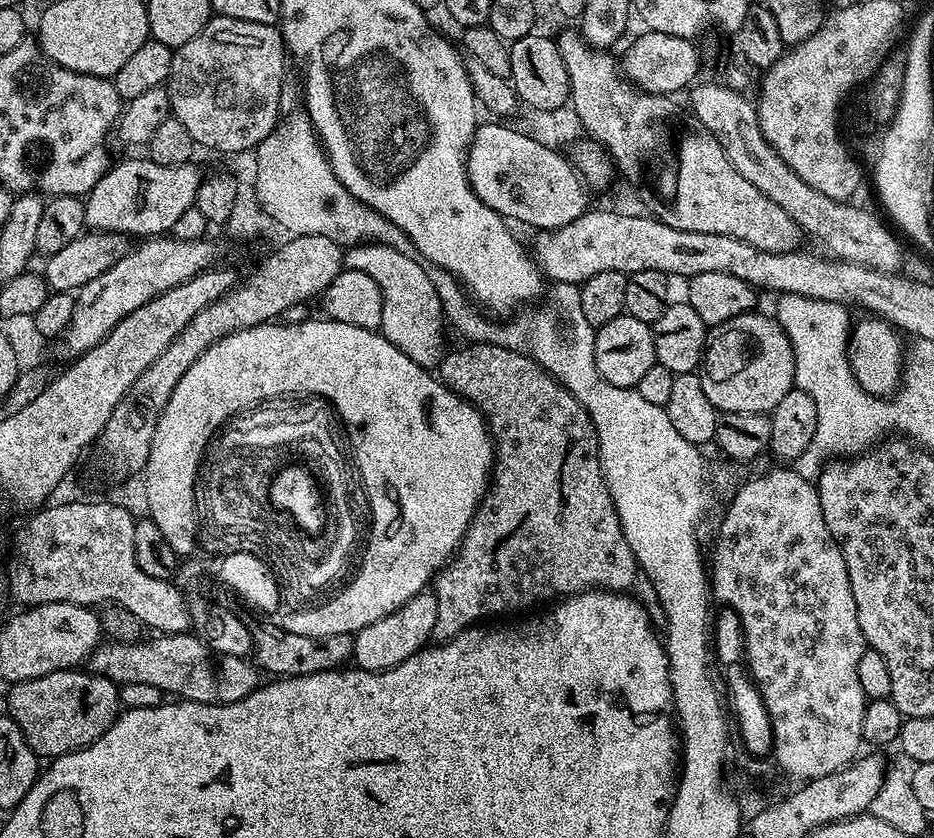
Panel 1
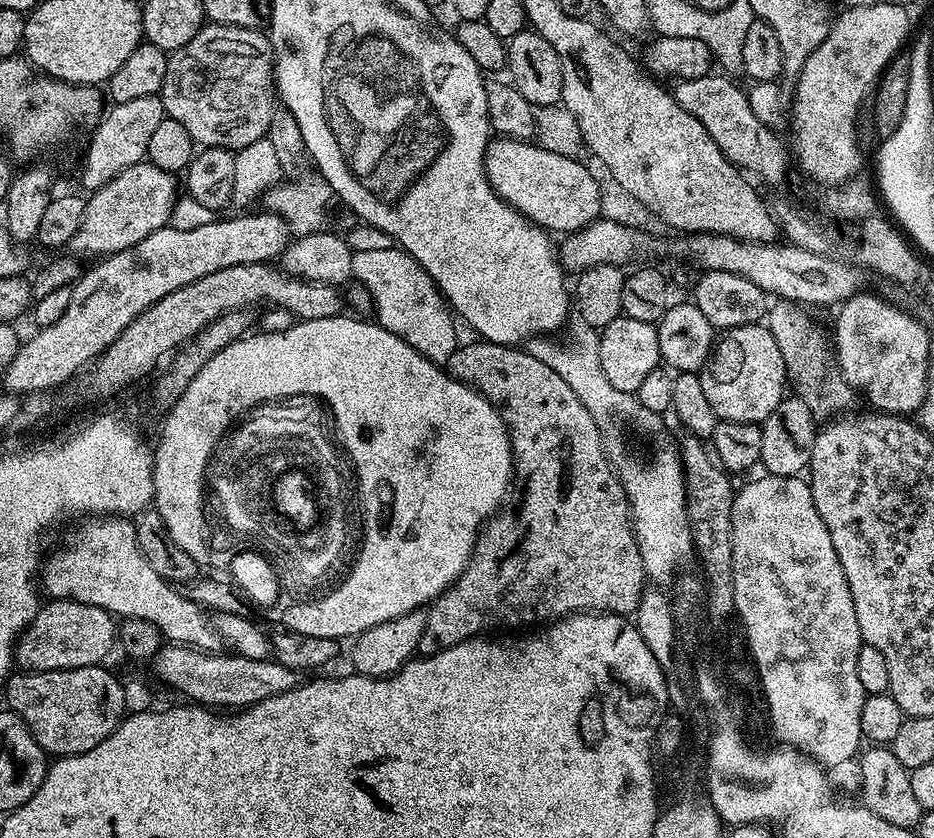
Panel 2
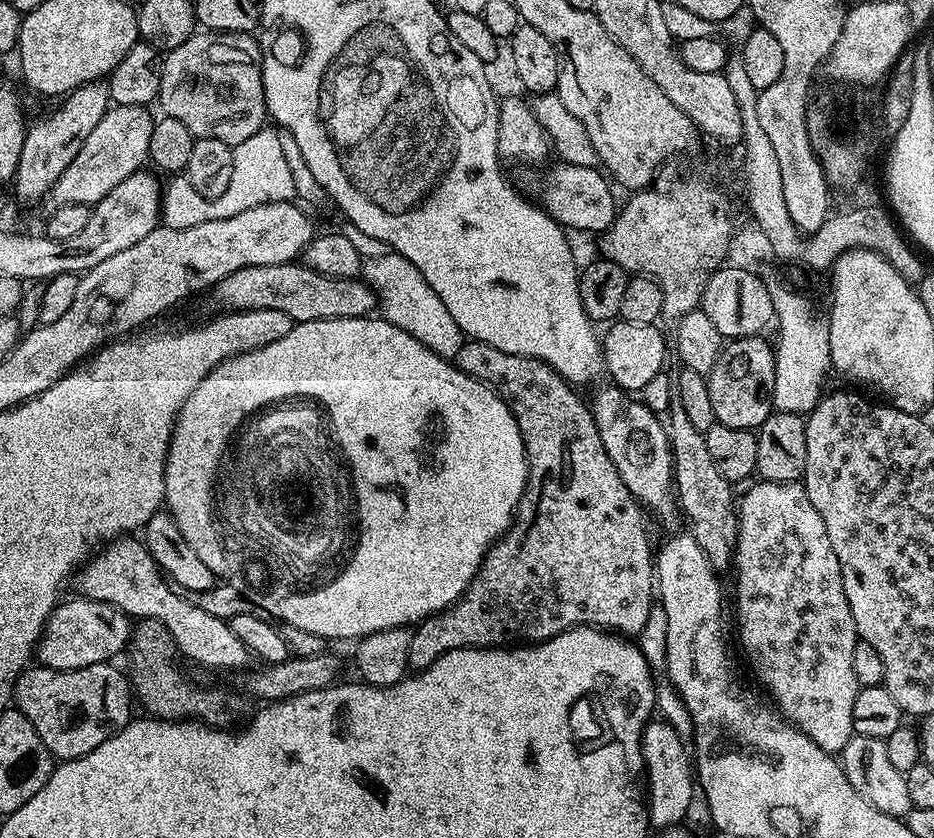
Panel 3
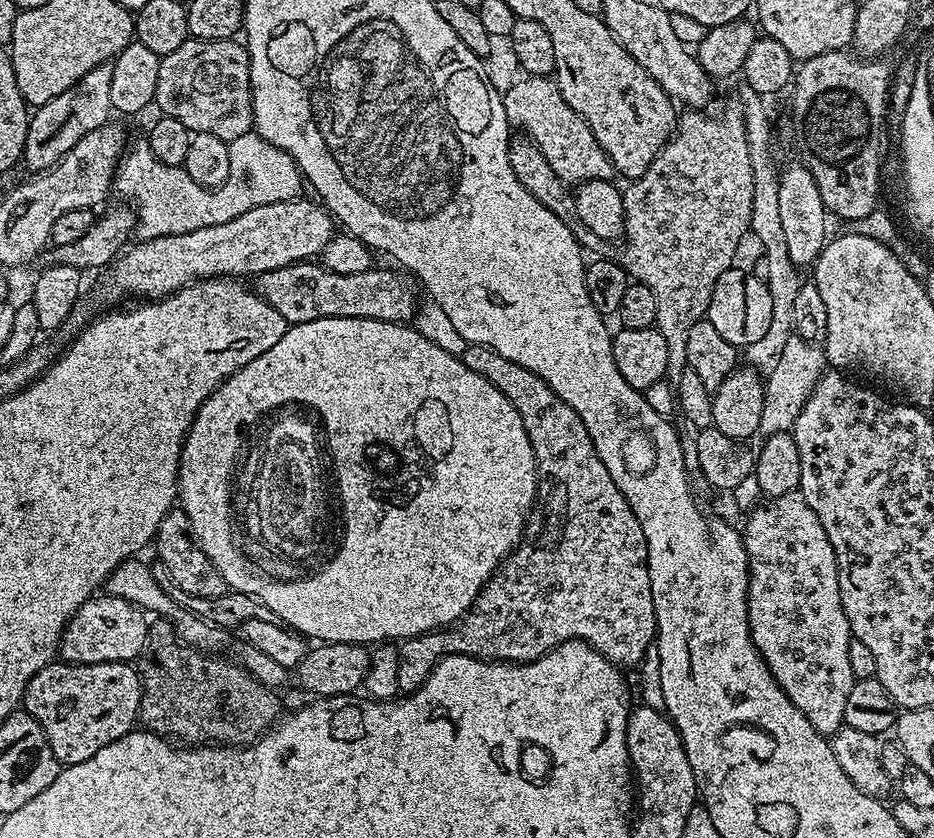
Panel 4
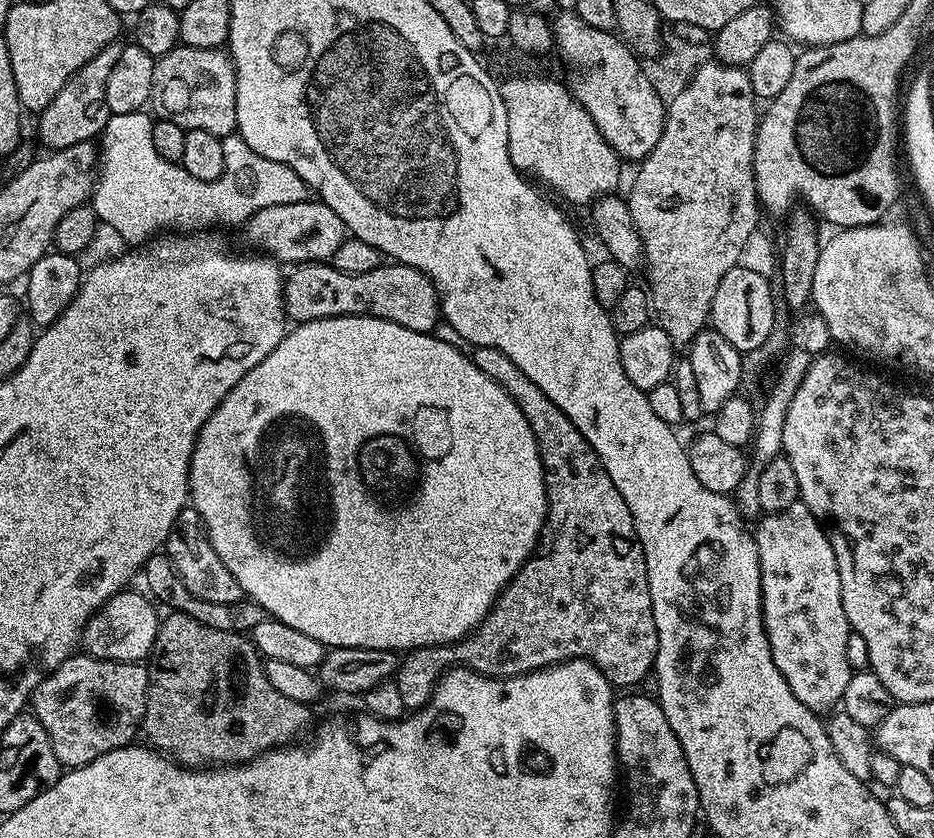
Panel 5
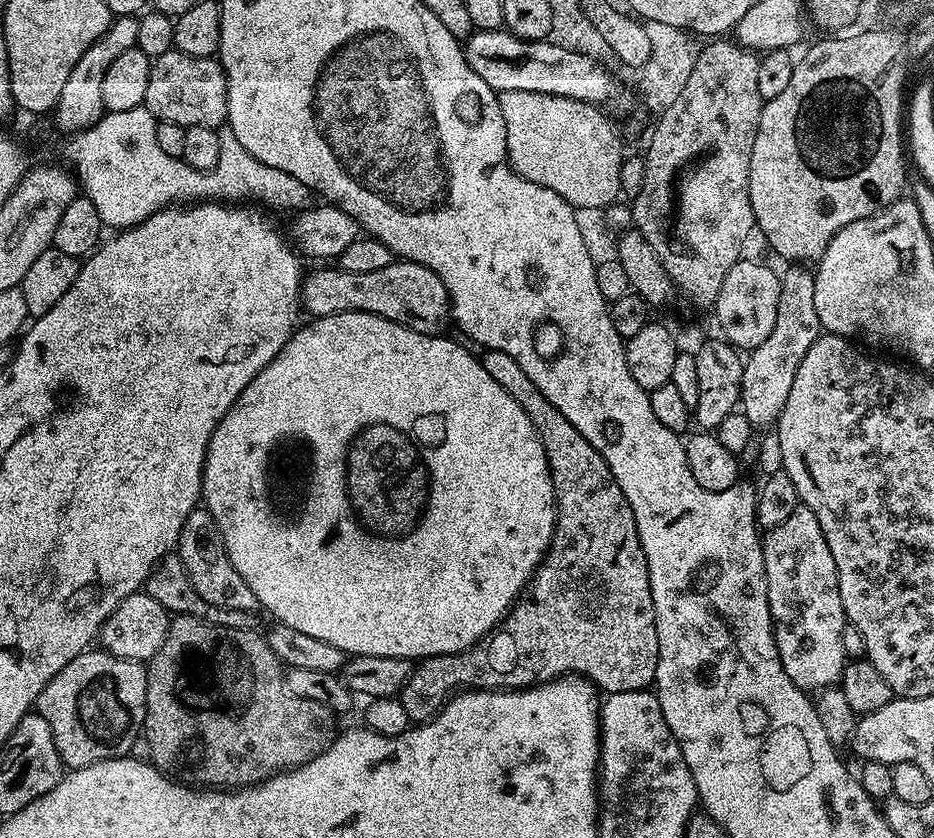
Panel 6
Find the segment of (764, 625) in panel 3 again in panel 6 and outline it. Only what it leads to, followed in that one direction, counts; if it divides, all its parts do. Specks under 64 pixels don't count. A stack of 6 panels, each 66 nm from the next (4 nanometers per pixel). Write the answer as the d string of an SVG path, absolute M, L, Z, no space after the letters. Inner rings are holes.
M799 507L782 522L782 526L767 529L762 540L764 546L764 565L766 566L766 590L770 602L772 625L776 631L778 654L782 658L782 670L790 674L790 682L815 694L821 688L839 685L846 657L842 646L842 634L846 617L842 606L842 594L838 590L838 570L834 566L834 554L830 554L830 546L826 546L826 538L822 534L822 526L818 526L818 518L806 507Z

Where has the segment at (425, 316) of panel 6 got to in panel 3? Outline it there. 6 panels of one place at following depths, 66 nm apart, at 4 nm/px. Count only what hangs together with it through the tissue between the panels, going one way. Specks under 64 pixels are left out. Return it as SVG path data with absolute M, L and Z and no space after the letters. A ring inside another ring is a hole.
M303 262L280 265L246 266L222 278L211 289L212 300L217 309L245 312L246 310L278 310L297 324L315 320L358 318L375 313L378 299L371 285L357 278L330 278L318 274Z

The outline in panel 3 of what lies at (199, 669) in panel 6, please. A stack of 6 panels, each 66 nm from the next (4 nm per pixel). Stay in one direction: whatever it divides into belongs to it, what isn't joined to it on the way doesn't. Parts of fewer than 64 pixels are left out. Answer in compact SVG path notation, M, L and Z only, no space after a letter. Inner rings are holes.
M137 619L132 625L127 656L126 675L139 707L141 704L148 711L145 713L149 717L158 720L195 720L223 729L245 719L245 697L239 691L236 693L227 692L224 688L199 688L180 669L181 661L178 659L176 644L170 638L170 630L166 630L162 622Z

